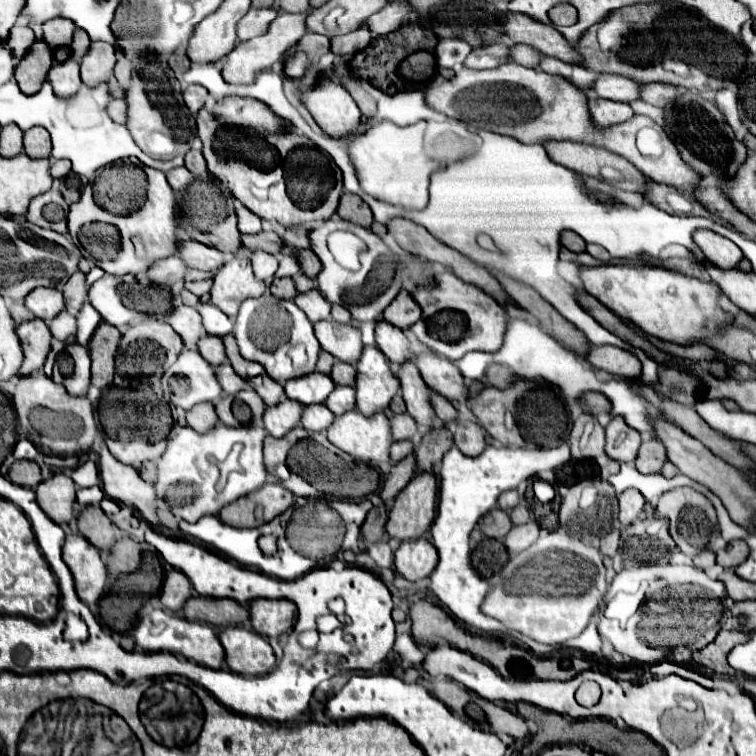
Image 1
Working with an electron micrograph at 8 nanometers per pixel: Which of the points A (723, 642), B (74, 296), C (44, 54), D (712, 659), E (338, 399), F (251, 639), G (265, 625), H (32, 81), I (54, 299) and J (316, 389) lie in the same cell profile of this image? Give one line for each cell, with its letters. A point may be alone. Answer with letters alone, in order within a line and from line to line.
A D
B
C H
E
F
G
I
J

